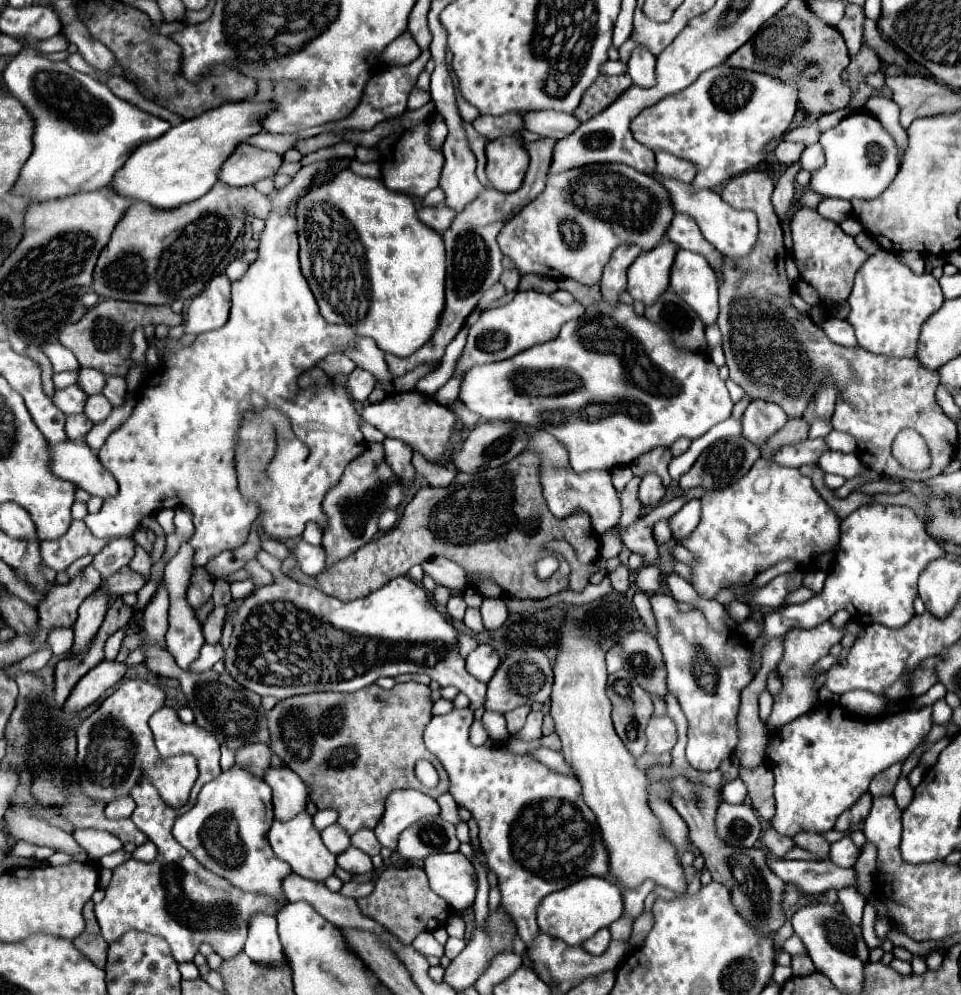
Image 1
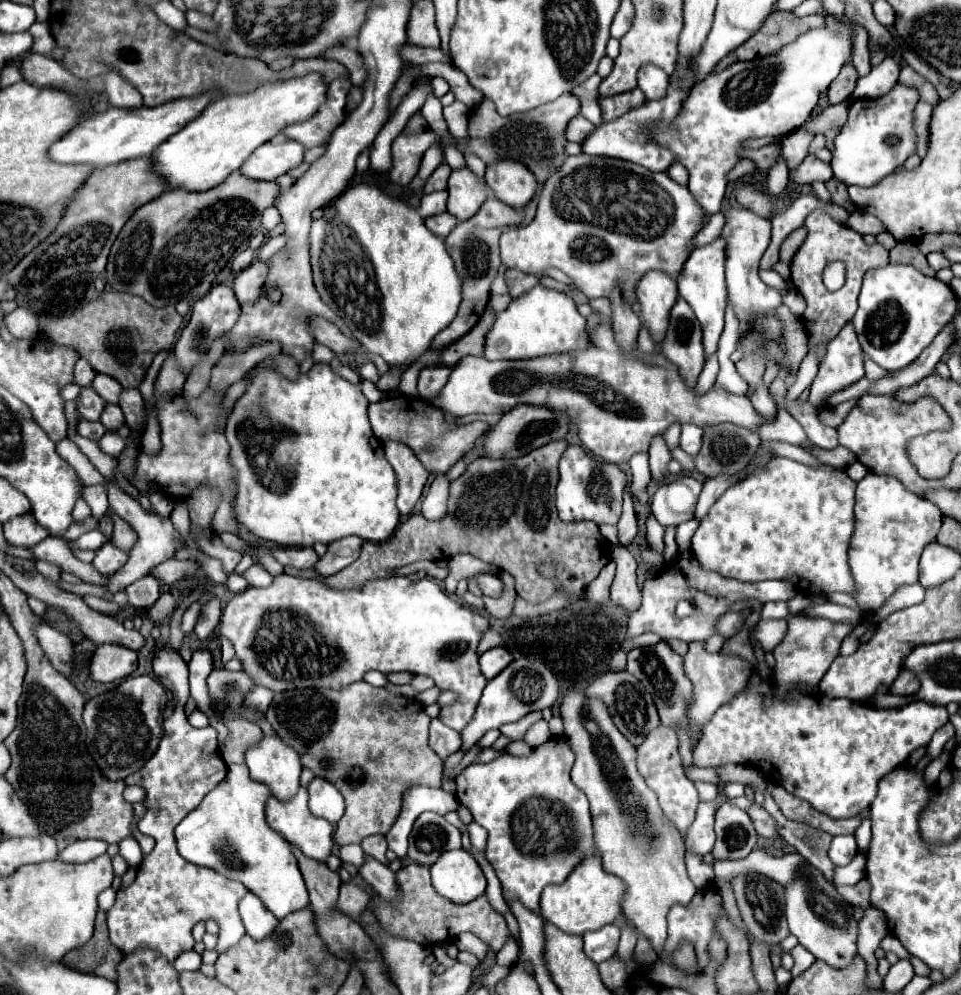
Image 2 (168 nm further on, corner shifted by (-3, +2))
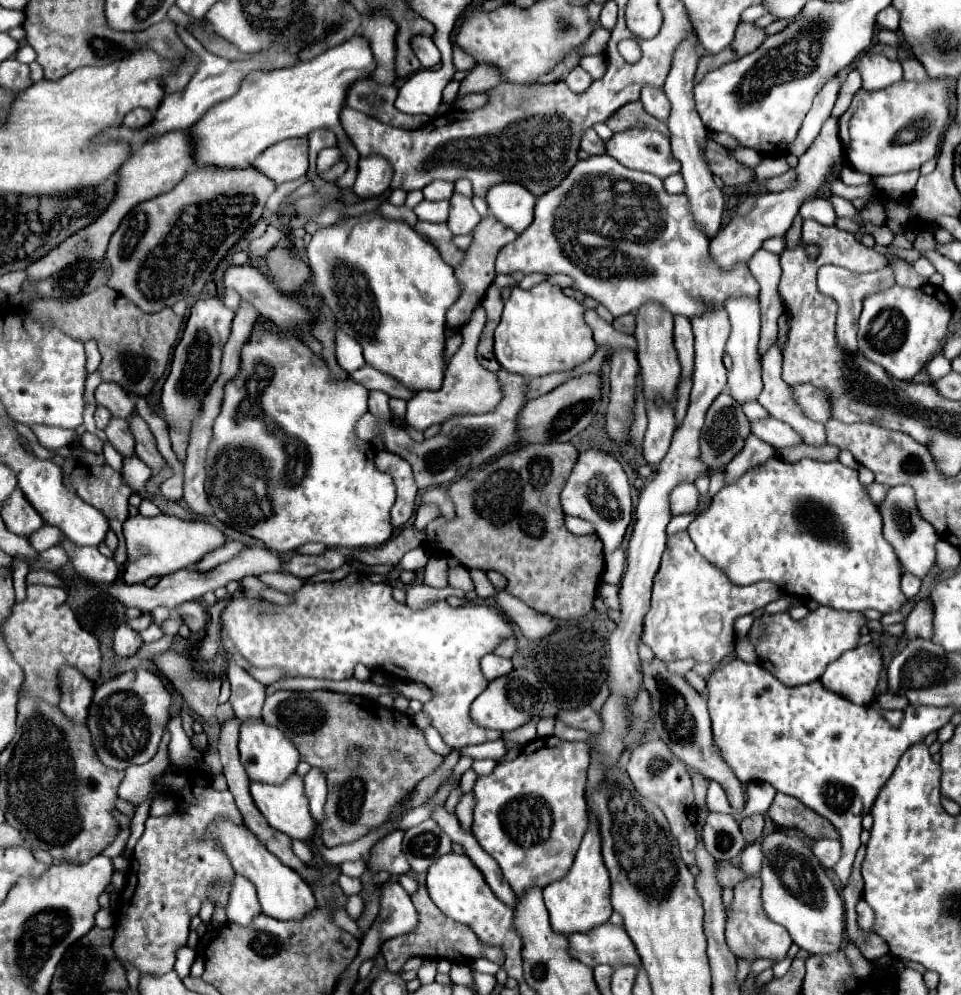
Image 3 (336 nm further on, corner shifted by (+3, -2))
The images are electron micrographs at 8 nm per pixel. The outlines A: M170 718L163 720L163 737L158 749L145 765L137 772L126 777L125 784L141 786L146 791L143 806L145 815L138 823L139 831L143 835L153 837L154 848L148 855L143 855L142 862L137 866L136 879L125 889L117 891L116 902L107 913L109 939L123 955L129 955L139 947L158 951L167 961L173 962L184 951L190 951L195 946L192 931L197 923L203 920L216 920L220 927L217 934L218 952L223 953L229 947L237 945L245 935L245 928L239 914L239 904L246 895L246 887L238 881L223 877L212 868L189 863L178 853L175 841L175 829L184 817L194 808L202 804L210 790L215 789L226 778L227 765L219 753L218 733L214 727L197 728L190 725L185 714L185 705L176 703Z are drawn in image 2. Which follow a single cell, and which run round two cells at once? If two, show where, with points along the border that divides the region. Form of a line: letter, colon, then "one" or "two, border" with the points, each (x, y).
A: one

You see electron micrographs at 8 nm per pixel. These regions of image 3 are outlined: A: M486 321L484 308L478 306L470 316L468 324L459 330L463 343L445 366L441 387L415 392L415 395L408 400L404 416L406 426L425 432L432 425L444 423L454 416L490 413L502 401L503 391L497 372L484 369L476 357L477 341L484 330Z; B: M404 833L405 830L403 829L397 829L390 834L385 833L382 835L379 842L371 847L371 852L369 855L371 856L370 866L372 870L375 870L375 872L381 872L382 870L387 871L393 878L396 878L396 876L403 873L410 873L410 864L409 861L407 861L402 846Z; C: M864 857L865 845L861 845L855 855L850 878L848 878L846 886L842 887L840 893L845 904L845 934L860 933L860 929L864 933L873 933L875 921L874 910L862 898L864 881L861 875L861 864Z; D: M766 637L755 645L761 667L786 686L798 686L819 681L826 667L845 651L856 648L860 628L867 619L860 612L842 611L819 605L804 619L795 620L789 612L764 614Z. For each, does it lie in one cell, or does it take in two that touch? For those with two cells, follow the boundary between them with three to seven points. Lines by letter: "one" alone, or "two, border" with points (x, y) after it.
A: one
B: one
C: two, border (861, 897), (854, 908), (856, 923), (860, 928)
D: one

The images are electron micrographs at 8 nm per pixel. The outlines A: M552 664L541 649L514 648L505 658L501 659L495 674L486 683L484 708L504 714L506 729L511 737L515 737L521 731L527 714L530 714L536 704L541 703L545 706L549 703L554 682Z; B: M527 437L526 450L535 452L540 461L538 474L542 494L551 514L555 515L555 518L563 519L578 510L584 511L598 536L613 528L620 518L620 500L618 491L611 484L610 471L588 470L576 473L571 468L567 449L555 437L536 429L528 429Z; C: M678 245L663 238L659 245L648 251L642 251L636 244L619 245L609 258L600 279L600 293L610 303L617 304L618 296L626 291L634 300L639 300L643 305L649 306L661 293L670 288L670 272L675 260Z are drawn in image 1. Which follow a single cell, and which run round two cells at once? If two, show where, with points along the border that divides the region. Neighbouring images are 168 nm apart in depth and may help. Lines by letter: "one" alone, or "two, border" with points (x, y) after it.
A: two, border (533, 707), (531, 705), (520, 705), (504, 714)
B: one
C: two, border (642, 252), (627, 267), (625, 273), (626, 290)

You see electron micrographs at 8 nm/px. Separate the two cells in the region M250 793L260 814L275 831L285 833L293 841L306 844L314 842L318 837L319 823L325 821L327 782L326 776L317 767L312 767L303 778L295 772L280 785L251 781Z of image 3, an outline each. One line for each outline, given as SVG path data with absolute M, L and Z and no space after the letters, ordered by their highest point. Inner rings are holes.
M312 767L303 777L303 784L310 814L318 824L322 823L322 821L325 821L325 806L327 803L326 776L317 767Z
M296 772L288 777L284 784L280 785L267 785L251 781L250 793L260 814L275 831L285 833L293 841L306 844L314 842L314 839L318 837L319 824L310 814L308 799L304 792L303 778L297 775Z

